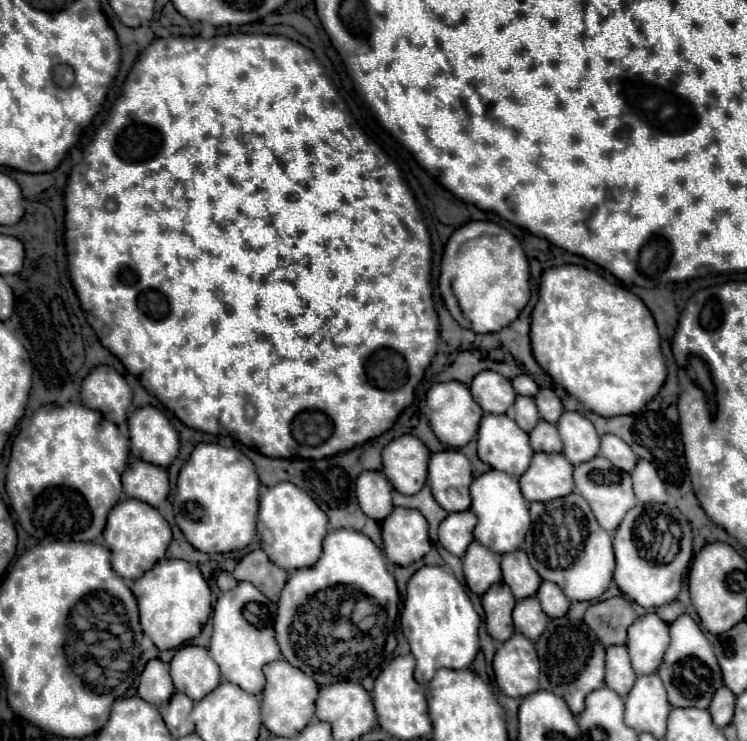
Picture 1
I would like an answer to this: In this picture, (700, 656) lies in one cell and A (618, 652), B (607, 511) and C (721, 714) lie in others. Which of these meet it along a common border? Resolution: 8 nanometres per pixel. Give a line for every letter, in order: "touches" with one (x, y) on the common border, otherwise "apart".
A: apart
B: apart
C: touches (714, 695)

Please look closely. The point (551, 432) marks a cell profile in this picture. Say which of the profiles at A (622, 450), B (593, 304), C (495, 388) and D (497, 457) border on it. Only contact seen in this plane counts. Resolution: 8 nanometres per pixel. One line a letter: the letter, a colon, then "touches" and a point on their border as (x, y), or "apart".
A: apart
B: apart
C: apart
D: touches (530, 443)

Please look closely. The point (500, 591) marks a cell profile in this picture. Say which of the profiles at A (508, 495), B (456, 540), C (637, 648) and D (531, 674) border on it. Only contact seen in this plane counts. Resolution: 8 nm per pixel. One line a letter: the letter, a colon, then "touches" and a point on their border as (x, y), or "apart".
A: apart
B: apart
C: apart
D: touches (508, 638)

